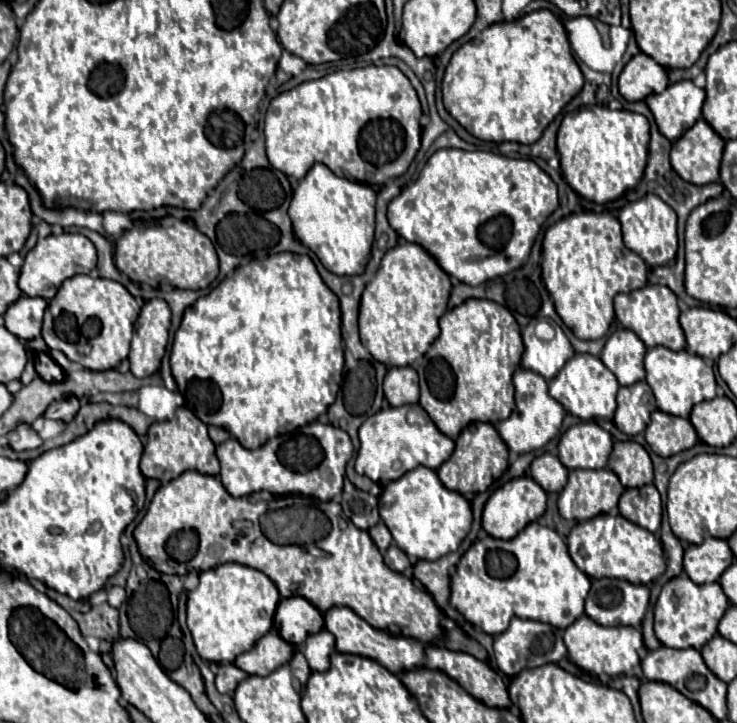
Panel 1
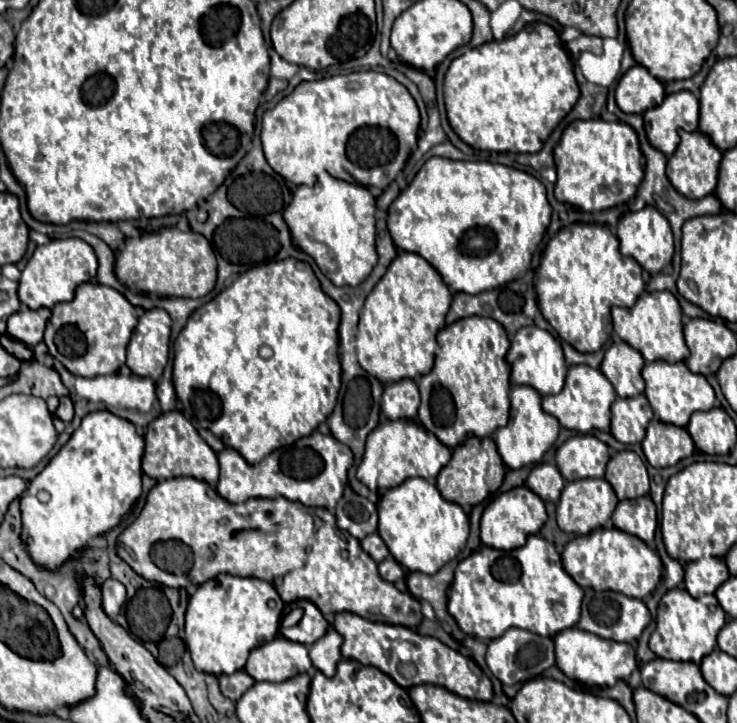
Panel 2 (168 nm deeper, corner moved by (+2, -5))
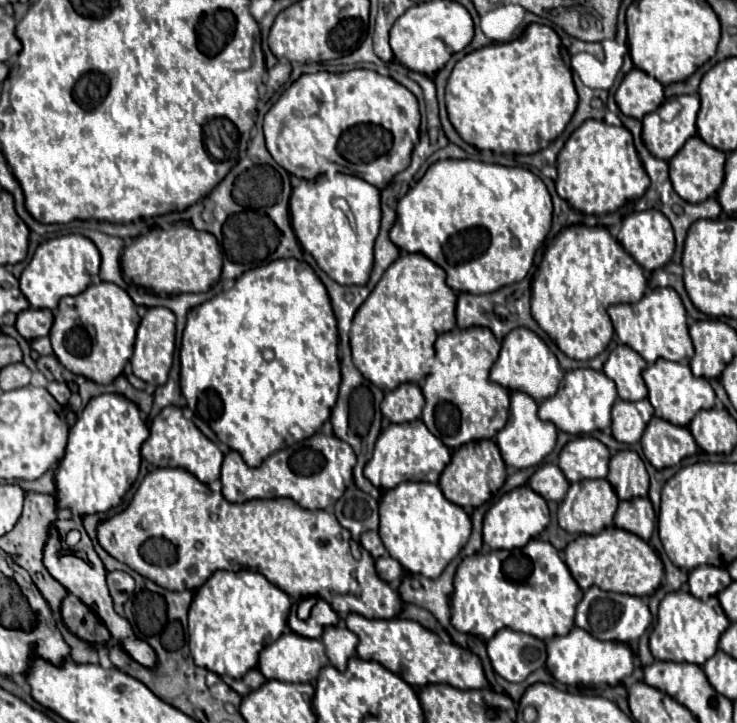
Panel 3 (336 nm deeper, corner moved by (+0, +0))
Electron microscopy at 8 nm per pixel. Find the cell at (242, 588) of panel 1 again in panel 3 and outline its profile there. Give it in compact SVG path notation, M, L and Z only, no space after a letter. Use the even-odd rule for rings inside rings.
M214 572L194 594L188 612L188 646L196 666L218 676L242 678L246 670L256 668L258 652L274 642L286 628L290 598L260 572Z

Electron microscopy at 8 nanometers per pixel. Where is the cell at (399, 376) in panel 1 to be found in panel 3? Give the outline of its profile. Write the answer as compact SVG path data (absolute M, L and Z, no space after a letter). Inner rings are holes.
M404 382L398 388L386 392L380 410L390 422L400 424L418 420L422 406L424 406L424 396L420 386L414 382Z

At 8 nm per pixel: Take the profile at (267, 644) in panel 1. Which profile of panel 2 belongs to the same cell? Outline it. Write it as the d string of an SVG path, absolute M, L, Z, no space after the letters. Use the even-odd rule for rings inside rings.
M282 635L254 649L248 657L244 671L254 677L254 681L282 683L292 675L308 673L312 661L308 649L302 643L292 643Z

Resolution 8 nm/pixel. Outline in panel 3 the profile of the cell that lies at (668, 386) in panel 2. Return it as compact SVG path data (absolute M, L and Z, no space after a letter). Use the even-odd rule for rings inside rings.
M656 360L642 372L642 378L648 386L648 400L656 410L658 418L674 422L676 426L688 426L698 410L712 408L716 402L716 394L706 378L696 378L686 362L670 362Z

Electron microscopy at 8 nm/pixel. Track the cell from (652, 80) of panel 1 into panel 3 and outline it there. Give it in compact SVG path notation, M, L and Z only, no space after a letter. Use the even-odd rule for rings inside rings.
M632 68L616 90L620 112L638 120L648 112L656 112L664 100L664 86L638 68Z

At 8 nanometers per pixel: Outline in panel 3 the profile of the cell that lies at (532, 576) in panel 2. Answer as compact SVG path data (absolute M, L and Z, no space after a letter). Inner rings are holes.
M530 540L524 548L514 550L488 550L466 556L454 576L454 594L452 594L452 622L454 628L478 636L492 638L500 628L508 626L512 630L532 634L536 638L552 638L568 634L574 626L574 610L582 598L580 586L574 582L568 566L558 556L558 550L544 540Z

